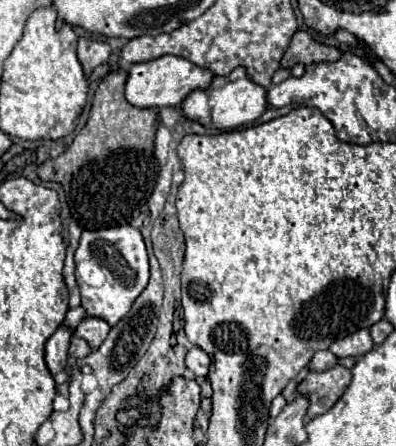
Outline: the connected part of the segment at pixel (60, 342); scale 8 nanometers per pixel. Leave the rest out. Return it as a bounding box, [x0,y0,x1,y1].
[45,326,75,374]

